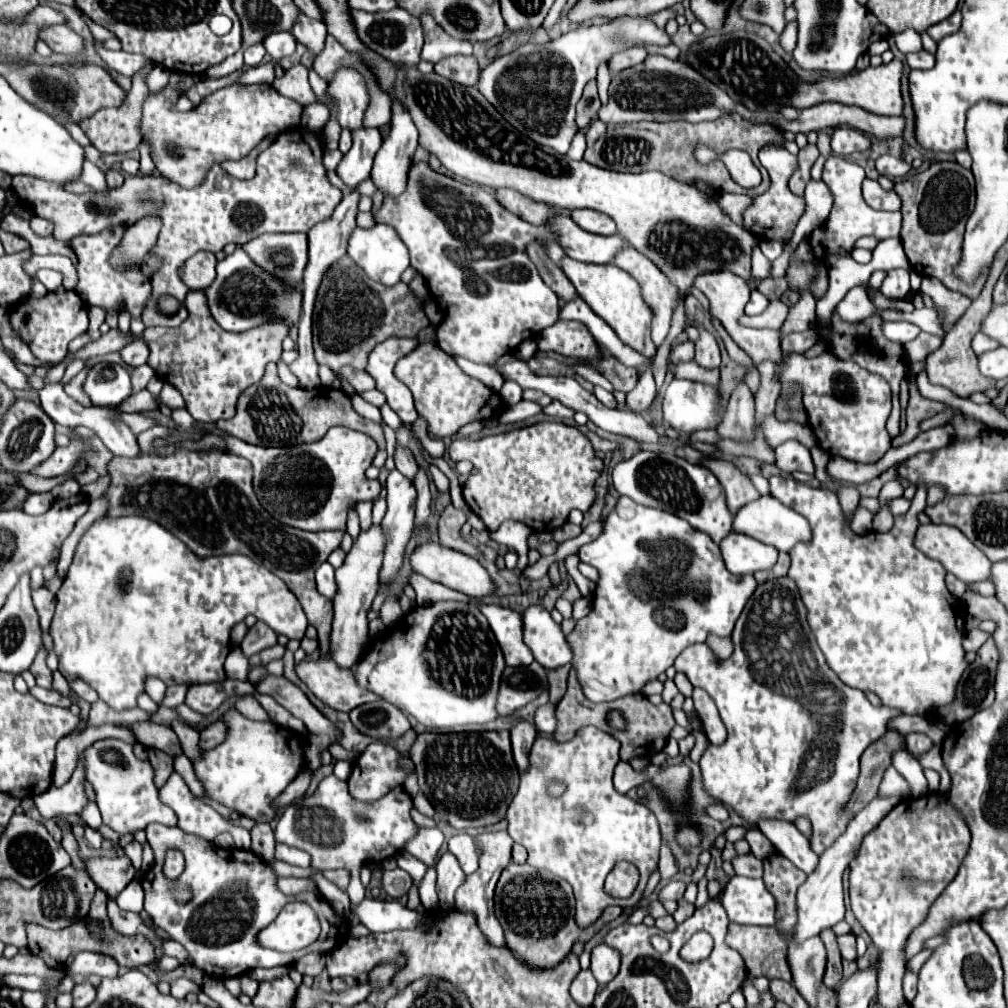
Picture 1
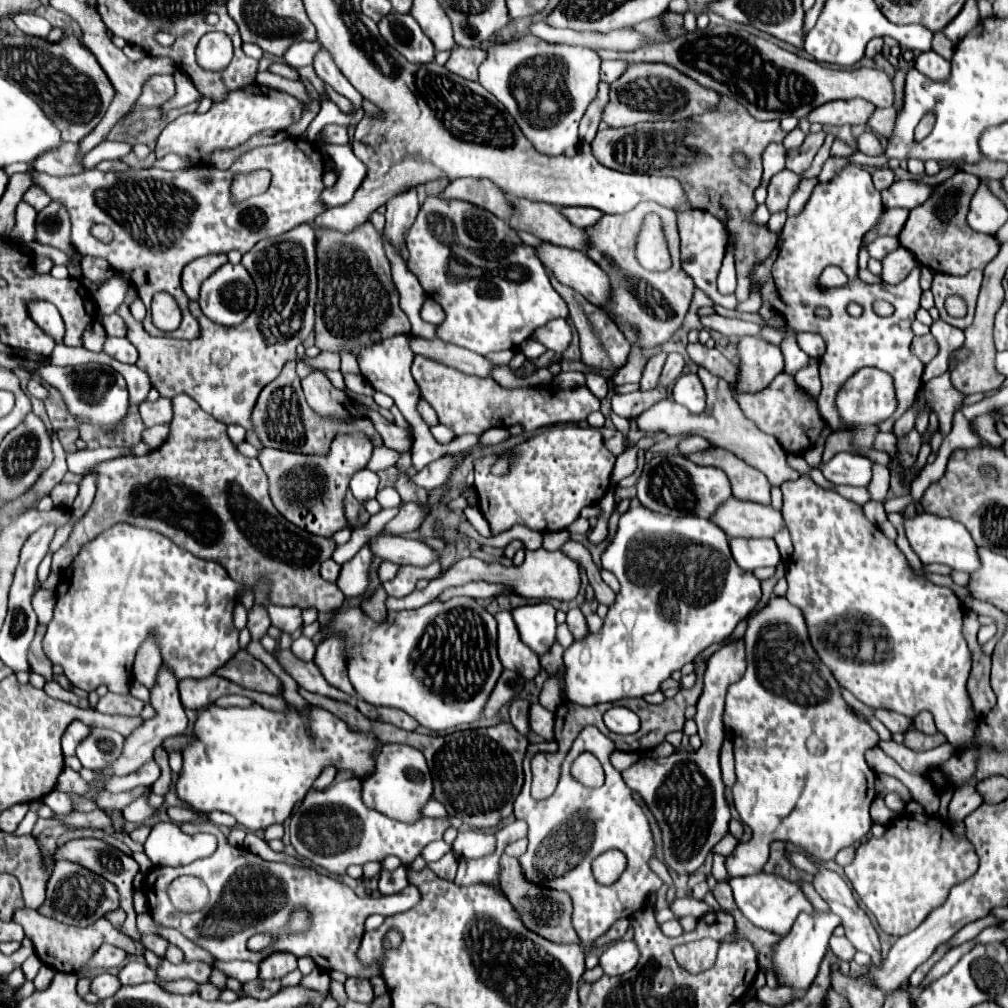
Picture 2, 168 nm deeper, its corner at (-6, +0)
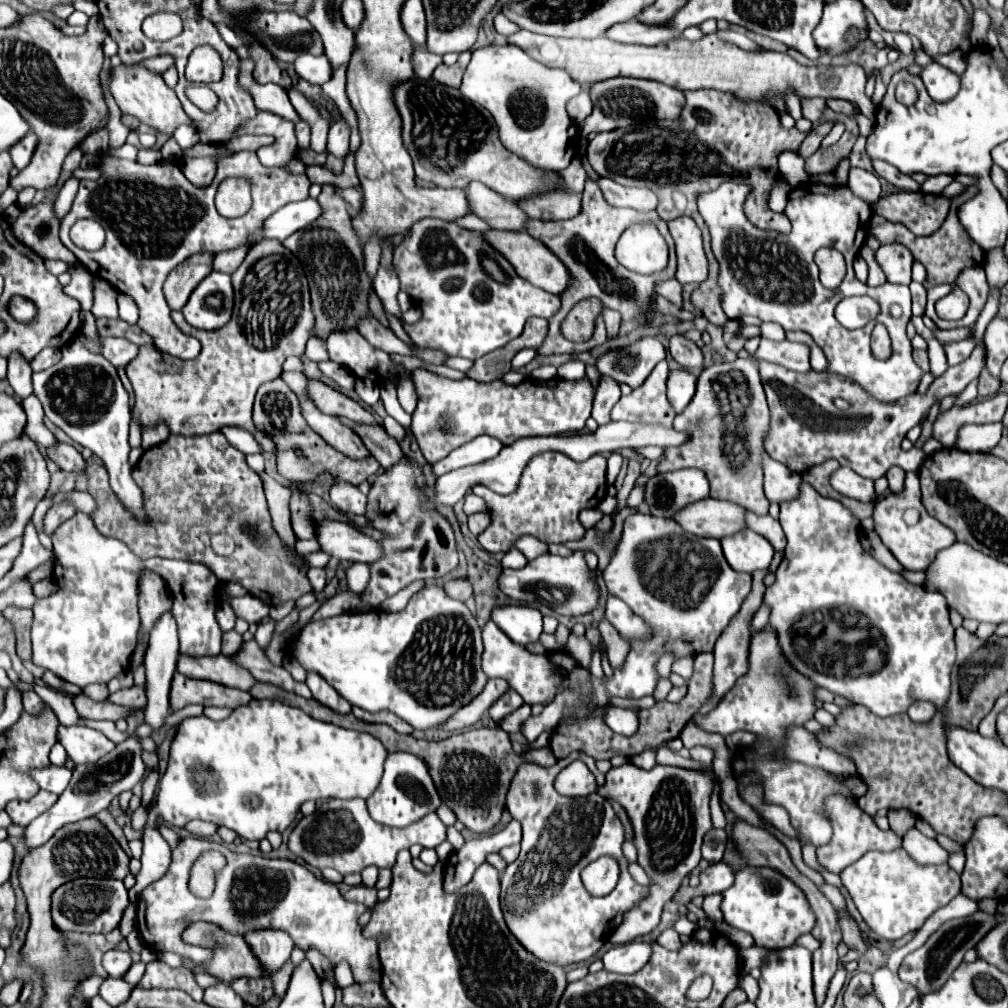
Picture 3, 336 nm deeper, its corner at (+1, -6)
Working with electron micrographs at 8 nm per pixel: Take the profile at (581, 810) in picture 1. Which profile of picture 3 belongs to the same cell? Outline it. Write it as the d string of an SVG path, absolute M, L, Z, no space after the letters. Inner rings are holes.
M572 752L550 768L532 762L524 762L518 768L506 796L506 808L512 818L522 824L522 852L504 870L500 894L504 920L510 932L524 944L524 948L528 948L528 952L562 966L592 958L606 938L622 924L624 912L632 910L634 904L648 896L648 888L636 884L628 872L628 860L622 852L626 840L624 826L612 804L598 794L566 798L554 790L556 774L574 760L586 762L596 776L598 786L604 784L604 774L596 768L592 756L582 752ZM534 786L540 792L538 796L534 796ZM602 854L614 856L620 862L622 872L618 886L608 896L594 898L582 886L580 872L590 860L596 860Z

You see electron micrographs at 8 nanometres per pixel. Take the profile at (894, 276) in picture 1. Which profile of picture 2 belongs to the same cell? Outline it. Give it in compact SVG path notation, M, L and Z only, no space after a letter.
M903 246L891 250L891 252L887 254L887 258L881 260L881 264L883 264L881 278L883 278L883 282L889 282L889 284L901 282L903 278L909 276L909 272L911 272L915 266L919 266L915 254L913 254L911 250L907 250L907 248L903 248Z

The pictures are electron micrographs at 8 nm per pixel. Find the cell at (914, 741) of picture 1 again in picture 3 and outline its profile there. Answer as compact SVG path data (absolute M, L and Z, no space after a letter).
M914 702L910 708L908 708L908 716L912 722L918 722L918 724L926 724L928 720L932 720L932 716L936 714L936 708L930 704L930 702Z

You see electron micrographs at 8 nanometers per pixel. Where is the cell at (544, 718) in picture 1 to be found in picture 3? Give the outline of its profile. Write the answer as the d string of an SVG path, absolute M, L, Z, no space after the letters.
M524 704L518 710L514 710L510 716L506 716L498 726L502 730L506 730L508 734L518 734L520 728L522 728L522 724L524 724L524 720L528 720L528 718L530 718L530 706Z

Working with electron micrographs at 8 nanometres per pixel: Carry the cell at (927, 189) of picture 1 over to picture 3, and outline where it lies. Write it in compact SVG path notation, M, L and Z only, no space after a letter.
M970 186L966 188L962 194L958 196L952 196L950 198L950 212L942 224L942 228L938 228L936 232L932 232L930 236L916 236L914 232L908 232L908 228L904 228L904 224L894 224L894 222L884 222L876 228L872 228L872 234L882 242L882 244L904 244L914 260L922 262L926 272L928 272L928 280L926 280L926 288L930 286L936 286L936 284L956 284L956 278L958 274L964 270L964 268L970 268L970 266L980 266L984 262L984 250L970 240L970 236L960 228L960 222L958 222L958 208L960 204L964 204L968 198L972 198L976 194L976 188Z

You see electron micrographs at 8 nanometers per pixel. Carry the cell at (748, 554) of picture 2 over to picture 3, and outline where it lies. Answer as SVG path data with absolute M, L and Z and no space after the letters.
M752 530L738 532L736 536L726 536L720 542L722 542L722 550L724 550L728 564L736 572L764 570L764 568L768 568L772 556L774 556L772 544L764 536L760 536Z

